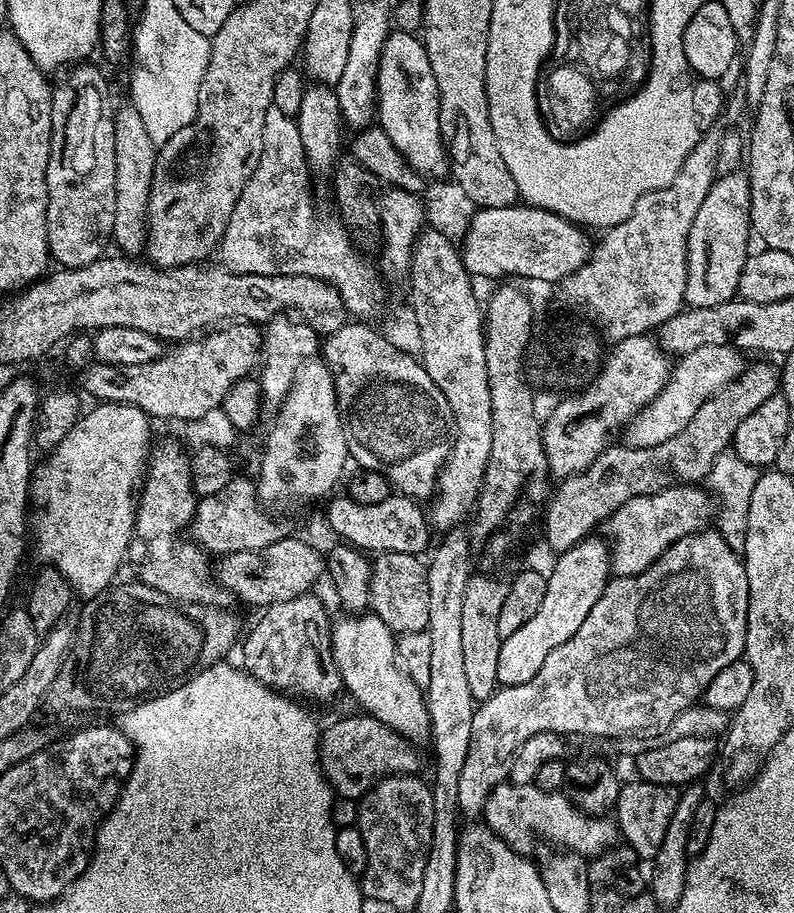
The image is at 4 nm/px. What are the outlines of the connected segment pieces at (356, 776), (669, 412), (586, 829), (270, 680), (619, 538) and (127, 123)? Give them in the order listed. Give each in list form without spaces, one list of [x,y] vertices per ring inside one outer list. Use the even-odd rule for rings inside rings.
[[[367,714],[336,720],[320,734],[320,769],[337,797],[359,801],[378,780],[389,774],[416,774],[421,770],[417,745]]]
[[[723,344],[698,346],[698,350],[679,357],[671,365],[668,378],[660,391],[627,421],[626,444],[631,448],[655,446],[685,430],[687,423],[708,398],[740,376],[746,367],[744,356],[741,349],[732,344]]]
[[[505,782],[494,786],[484,803],[482,820],[497,836],[521,854],[531,853],[532,832],[549,836],[554,843],[565,844],[563,847],[569,853],[585,858],[595,857],[609,846],[615,845],[618,840],[618,829],[611,819],[581,814],[563,791],[544,792],[535,783]]]
[[[305,594],[303,596],[295,596],[289,600],[279,600],[279,602],[276,604],[267,605],[267,607],[265,607],[261,612],[264,613],[261,614],[260,621],[258,621],[257,624],[249,630],[248,637],[246,637],[246,632],[246,635],[242,640],[242,648],[244,644],[245,664],[243,664],[243,667],[246,669],[248,675],[254,677],[254,679],[257,680],[259,684],[264,684],[268,688],[274,688],[281,694],[291,694],[296,698],[300,698],[298,696],[305,696],[305,698],[308,700],[328,700],[331,698],[331,696],[336,695],[339,691],[341,692],[342,685],[340,682],[340,671],[338,670],[338,666],[332,657],[332,645],[330,643],[329,633],[326,631],[326,624],[324,628],[324,604],[319,600],[318,597],[316,597],[316,594]]]
[[[679,486],[649,496],[630,498],[606,521],[611,571],[616,576],[642,574],[642,570],[650,567],[671,544],[701,531],[711,516],[713,519],[713,497],[700,486]]]
[[[124,102],[114,112],[114,226],[111,239],[121,253],[129,258],[136,258],[145,251],[148,242],[148,199],[152,193],[152,179],[156,165],[157,144],[146,134],[142,123],[142,114],[130,102]],[[140,252],[140,254],[139,254]]]

